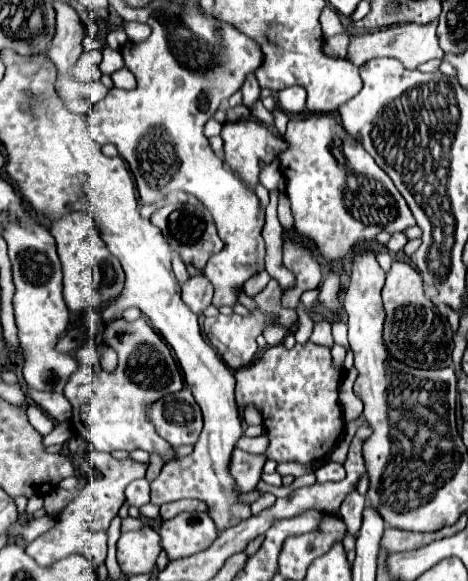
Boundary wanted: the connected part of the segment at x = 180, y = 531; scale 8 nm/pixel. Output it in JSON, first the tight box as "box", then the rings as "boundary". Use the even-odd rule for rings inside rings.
{"box":[159,512,217,560],"boundary":[[[183,512],[167,520],[159,528],[161,546],[169,560],[187,558],[207,550],[215,538],[217,530],[207,512]]]}

